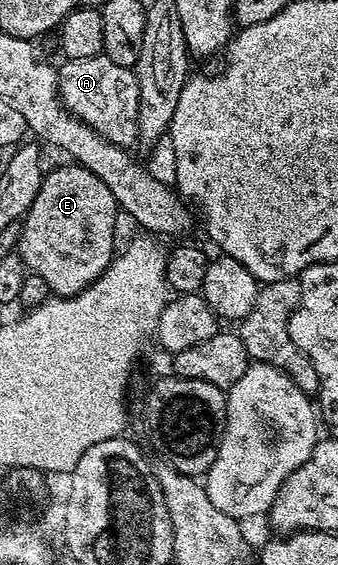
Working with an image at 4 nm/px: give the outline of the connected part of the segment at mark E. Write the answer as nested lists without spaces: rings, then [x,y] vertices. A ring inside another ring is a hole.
[[[60,165],[48,170],[43,176],[43,184],[37,193],[37,197],[33,201],[33,205],[28,209],[26,215],[21,220],[21,230],[19,233],[19,243],[17,254],[23,258],[23,264],[26,265],[28,272],[45,280],[45,285],[49,285],[52,296],[62,297],[64,295],[76,295],[81,293],[93,281],[97,281],[97,277],[101,277],[101,273],[105,273],[105,269],[111,264],[111,260],[117,254],[117,246],[115,247],[115,211],[117,212],[117,204],[113,193],[109,193],[109,185],[105,185],[105,181],[101,181],[101,177],[97,177],[89,169],[78,165]]]

